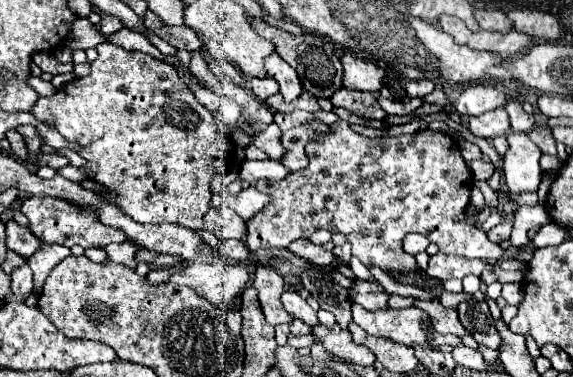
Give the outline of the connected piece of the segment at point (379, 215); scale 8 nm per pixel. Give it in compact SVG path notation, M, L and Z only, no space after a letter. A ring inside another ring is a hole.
M334 124L330 126L330 138L322 142L310 142L306 146L308 154L308 168L302 172L292 172L290 178L280 182L260 180L256 188L272 198L266 210L258 212L248 226L246 244L254 250L270 250L270 248L286 248L290 242L298 238L310 238L312 232L326 228L330 232L340 232L352 244L352 256L360 258L364 266L378 266L384 272L392 274L402 284L422 284L420 278L412 276L416 262L402 250L402 238L410 232L424 234L430 242L438 244L440 252L454 254L462 258L480 258L490 264L498 262L504 250L497 243L486 238L486 233L468 224L466 220L466 206L470 202L470 188L472 188L472 172L466 166L460 146L454 138L444 132L434 132L430 128L402 134L402 136L382 136L382 138L366 138L354 134L348 124Z

